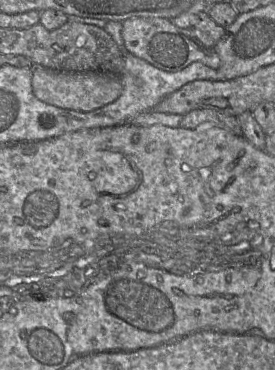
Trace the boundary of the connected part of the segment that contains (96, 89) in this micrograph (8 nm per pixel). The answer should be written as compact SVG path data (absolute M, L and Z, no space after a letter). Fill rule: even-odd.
M36 66L33 69L32 89L41 101L64 109L89 112L114 102L122 93L122 83L117 76L98 72L69 72Z

